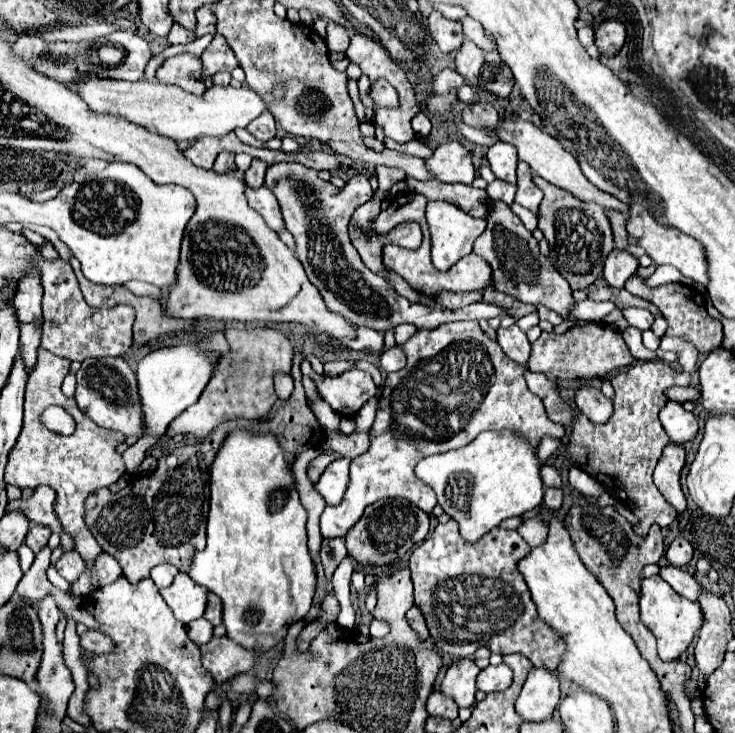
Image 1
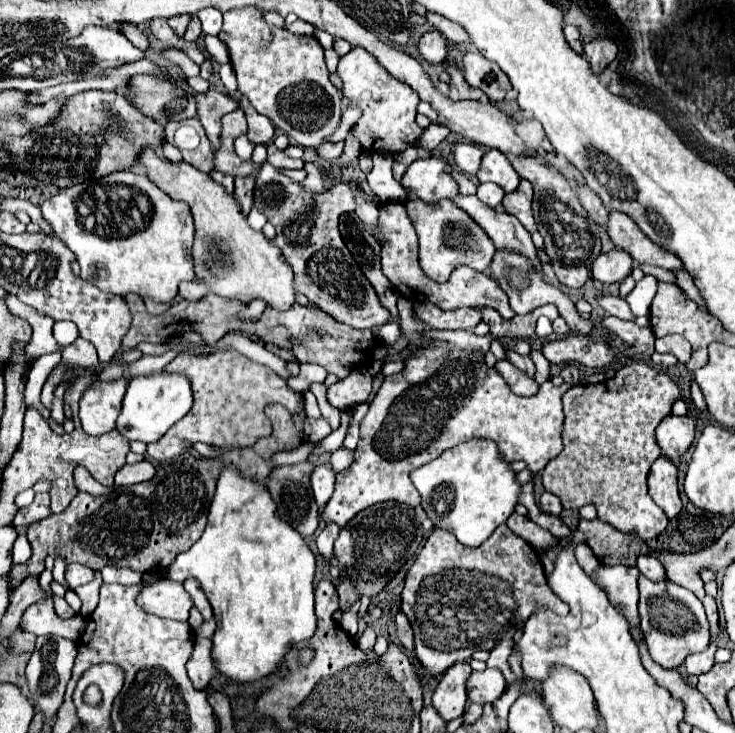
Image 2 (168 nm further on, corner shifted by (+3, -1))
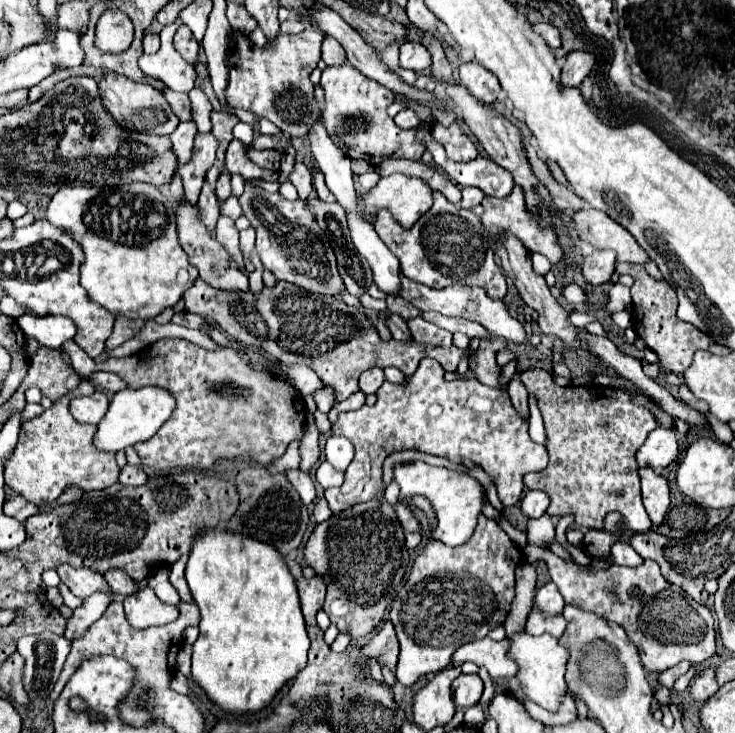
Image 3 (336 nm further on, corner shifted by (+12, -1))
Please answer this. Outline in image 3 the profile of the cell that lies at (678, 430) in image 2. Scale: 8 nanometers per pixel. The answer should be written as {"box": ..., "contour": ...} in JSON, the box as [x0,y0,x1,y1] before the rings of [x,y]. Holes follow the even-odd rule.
{"box":[636,426,678,470],"contour":[[[658,426],[652,430],[636,454],[638,466],[650,466],[654,470],[666,468],[678,456],[678,432],[674,428]]]}

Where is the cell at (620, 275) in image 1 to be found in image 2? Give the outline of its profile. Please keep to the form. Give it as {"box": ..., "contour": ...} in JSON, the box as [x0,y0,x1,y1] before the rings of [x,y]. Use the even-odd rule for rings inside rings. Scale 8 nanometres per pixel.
{"box":[591,250,633,284],"contour":[[[611,250],[599,254],[591,264],[593,278],[603,284],[621,282],[627,276],[631,276],[631,270],[633,270],[633,260],[629,258],[629,254],[625,254],[625,250]]]}

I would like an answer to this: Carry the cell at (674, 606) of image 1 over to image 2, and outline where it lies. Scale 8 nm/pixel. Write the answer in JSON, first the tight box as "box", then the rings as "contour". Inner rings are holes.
{"box":[639,576,711,668],"contour":[[[639,576],[639,616],[649,654],[661,668],[677,668],[689,654],[703,652],[711,642],[703,604],[695,594],[691,594],[687,588],[681,588],[679,584],[673,584],[671,580],[653,582],[645,576]]]}

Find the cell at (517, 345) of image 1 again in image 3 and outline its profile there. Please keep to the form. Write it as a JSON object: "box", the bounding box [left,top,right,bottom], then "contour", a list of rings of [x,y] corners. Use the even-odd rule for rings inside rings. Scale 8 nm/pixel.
{"box":[508,372,528,418],"contour":[[[516,372],[514,376],[512,376],[512,380],[508,382],[508,394],[510,394],[510,398],[512,398],[512,404],[514,404],[514,408],[526,418],[528,416],[528,390],[524,388],[524,384],[520,382],[520,374]]]}

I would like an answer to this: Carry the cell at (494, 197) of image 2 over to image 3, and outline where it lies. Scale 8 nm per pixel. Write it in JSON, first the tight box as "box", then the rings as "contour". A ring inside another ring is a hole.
{"box":[462,188,484,210],"contour":[[[462,188],[462,208],[472,210],[474,206],[478,206],[484,198],[484,192],[480,188]]]}

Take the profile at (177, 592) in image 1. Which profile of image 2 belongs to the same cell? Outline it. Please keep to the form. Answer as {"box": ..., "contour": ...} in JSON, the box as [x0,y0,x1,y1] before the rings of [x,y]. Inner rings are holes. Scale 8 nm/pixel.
{"box":[137,578,193,620],"contour":[[[161,578],[143,588],[137,596],[137,604],[149,614],[169,620],[189,620],[189,610],[193,606],[183,584],[169,578]]]}

